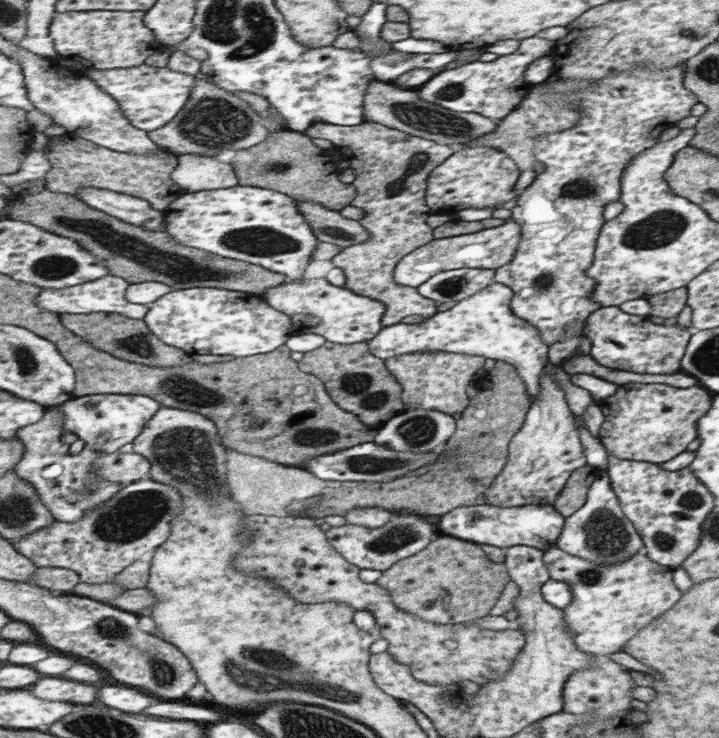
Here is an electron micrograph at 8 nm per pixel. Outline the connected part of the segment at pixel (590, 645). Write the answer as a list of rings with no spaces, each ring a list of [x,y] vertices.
[[[558,546],[543,551],[543,554],[550,579],[569,583],[572,588],[573,604],[564,608],[563,612],[570,634],[586,654],[610,655],[624,650],[630,638],[654,618],[668,612],[682,597],[681,589],[673,580],[674,569],[654,562],[644,550],[622,563],[600,563],[602,566],[568,554]]]

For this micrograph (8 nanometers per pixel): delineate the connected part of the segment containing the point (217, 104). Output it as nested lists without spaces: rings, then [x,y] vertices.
[[[198,79],[186,108],[170,124],[152,131],[150,136],[161,148],[180,156],[208,154],[208,157],[216,157],[224,150],[252,149],[268,140],[272,133],[266,119],[256,112],[250,102],[213,82]]]

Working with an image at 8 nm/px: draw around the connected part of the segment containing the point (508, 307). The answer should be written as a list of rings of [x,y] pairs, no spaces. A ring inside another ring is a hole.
[[[496,282],[446,311],[437,311],[433,317],[420,324],[399,323],[381,328],[380,333],[367,344],[374,355],[385,360],[397,354],[454,352],[510,363],[524,379],[533,403],[542,392],[541,374],[549,362],[550,346],[543,342],[537,327],[517,317],[512,310],[514,297],[511,287]]]

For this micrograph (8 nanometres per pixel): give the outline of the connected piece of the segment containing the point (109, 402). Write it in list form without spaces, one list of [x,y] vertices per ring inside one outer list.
[[[95,394],[78,397],[61,406],[66,414],[66,431],[76,433],[94,451],[115,453],[132,444],[163,405],[142,394]]]

